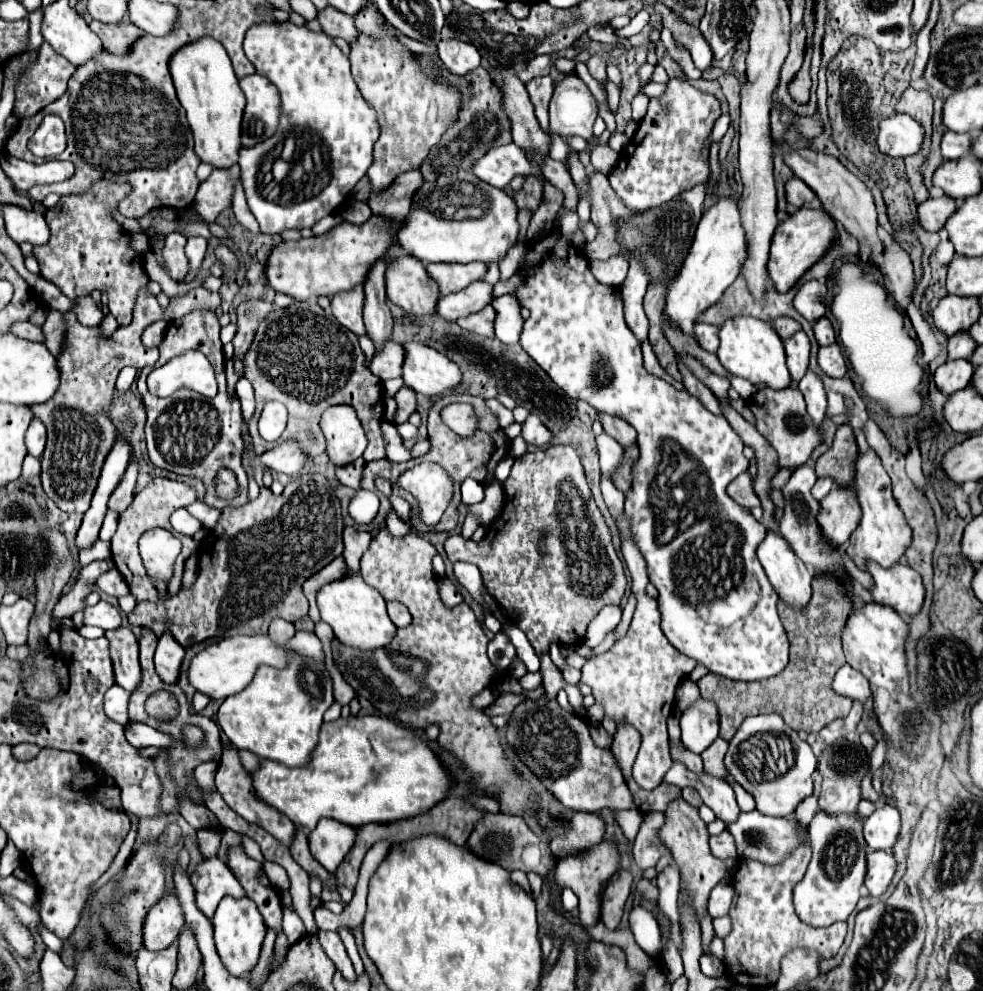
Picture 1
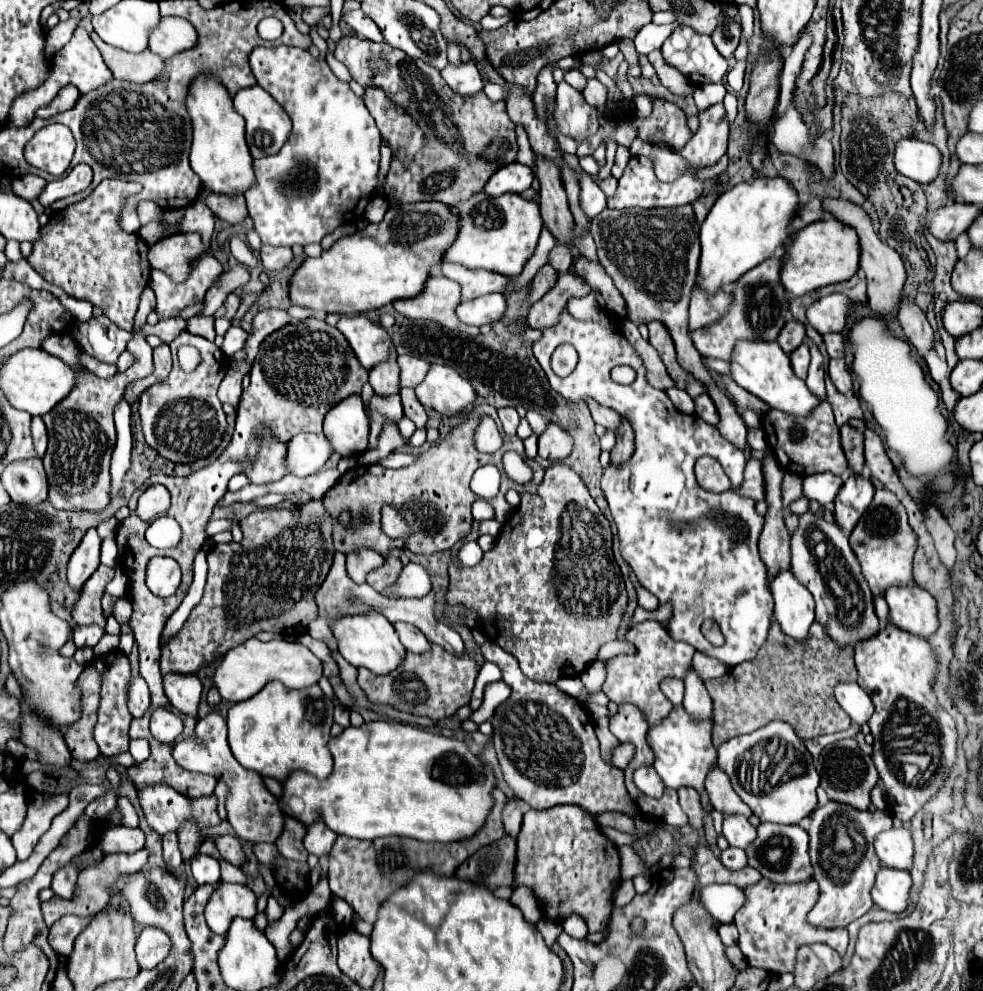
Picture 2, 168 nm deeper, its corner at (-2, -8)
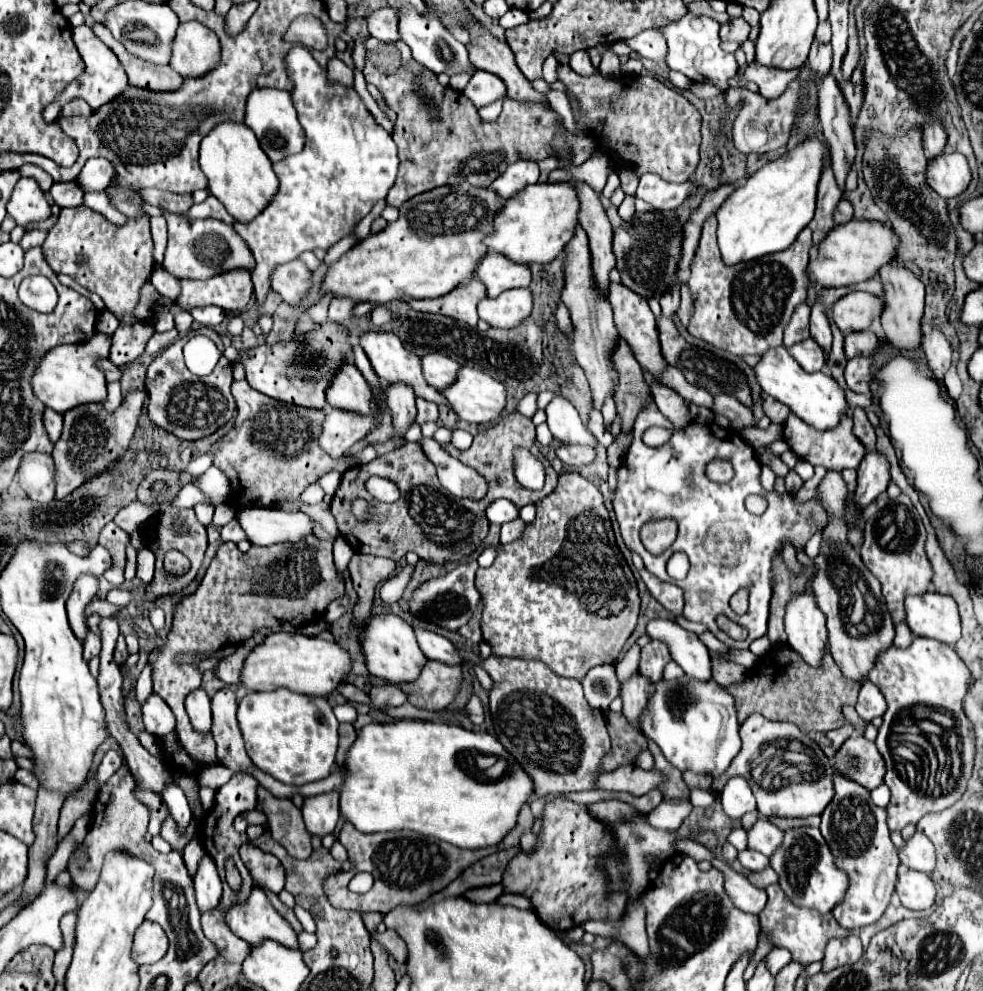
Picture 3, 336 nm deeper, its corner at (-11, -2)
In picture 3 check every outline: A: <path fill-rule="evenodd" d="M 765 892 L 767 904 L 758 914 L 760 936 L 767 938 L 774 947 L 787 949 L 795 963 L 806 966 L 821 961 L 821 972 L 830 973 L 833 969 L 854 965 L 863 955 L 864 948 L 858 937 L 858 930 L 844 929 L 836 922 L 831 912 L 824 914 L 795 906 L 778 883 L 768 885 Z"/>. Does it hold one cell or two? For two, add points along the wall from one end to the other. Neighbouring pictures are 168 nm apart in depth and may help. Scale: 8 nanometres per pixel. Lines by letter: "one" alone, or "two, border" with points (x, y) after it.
A: two, border (857, 934), (832, 937), (825, 944), (821, 960)

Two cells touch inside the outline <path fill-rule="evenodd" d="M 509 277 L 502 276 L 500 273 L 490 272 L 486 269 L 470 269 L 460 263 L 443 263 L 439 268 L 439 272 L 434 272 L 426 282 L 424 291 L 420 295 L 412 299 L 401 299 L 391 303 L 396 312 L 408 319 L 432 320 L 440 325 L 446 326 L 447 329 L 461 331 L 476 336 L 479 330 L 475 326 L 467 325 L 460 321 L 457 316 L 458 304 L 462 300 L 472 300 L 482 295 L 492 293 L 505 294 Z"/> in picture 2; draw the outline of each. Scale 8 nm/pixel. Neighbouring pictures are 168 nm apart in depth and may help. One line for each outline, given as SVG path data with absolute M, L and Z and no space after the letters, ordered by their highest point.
M441 262L439 273L458 282L462 300L472 300L492 293L505 294L510 282L509 277L500 273L486 269L470 269L460 263Z
M434 272L420 295L391 304L396 312L408 319L432 320L447 329L476 336L479 330L475 326L467 325L458 319L457 308L461 302L461 286L458 282Z

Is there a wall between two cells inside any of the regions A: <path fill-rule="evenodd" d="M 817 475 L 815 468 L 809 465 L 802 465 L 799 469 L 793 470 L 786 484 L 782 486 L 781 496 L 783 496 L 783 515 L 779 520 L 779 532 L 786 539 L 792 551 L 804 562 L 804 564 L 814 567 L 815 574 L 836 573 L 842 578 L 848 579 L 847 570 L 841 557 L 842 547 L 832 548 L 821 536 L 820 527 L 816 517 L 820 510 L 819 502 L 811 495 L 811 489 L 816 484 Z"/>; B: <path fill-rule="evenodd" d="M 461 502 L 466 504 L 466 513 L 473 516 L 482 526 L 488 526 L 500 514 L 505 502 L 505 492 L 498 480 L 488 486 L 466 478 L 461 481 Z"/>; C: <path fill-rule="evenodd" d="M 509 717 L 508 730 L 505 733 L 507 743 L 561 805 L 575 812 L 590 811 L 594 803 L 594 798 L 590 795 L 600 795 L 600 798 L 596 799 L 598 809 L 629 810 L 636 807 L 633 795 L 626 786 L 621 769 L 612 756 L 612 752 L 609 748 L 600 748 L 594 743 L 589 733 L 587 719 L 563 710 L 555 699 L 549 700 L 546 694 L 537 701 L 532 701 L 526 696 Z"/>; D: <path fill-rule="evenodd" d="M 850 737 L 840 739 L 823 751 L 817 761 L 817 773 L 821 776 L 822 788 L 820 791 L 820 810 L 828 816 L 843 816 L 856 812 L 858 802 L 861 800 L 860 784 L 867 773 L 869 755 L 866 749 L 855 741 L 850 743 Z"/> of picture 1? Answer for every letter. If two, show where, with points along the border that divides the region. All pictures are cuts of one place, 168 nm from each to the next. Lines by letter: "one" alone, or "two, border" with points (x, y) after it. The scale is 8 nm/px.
A: one
B: two, border (484, 486), (482, 499), (467, 506)
C: one
D: one

